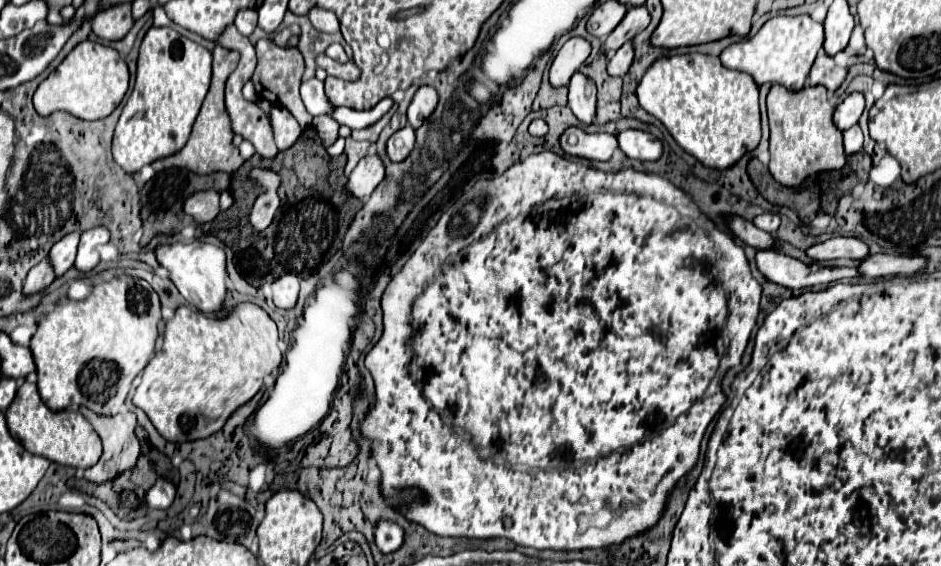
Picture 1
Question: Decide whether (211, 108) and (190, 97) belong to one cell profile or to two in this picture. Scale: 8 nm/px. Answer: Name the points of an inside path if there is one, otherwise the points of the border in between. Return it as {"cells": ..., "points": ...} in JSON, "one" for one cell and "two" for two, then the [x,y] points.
{"cells":"two","points":[[152,164],[158,159],[175,155],[188,142],[196,117],[199,115],[202,103],[210,88],[212,52]]}

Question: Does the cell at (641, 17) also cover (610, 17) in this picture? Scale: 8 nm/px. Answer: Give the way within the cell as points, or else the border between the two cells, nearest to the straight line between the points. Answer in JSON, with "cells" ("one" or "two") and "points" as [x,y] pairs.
{"cells":"two","points":[[601,40],[607,39],[607,36],[619,26],[620,21],[622,21],[626,14],[627,8]]}

